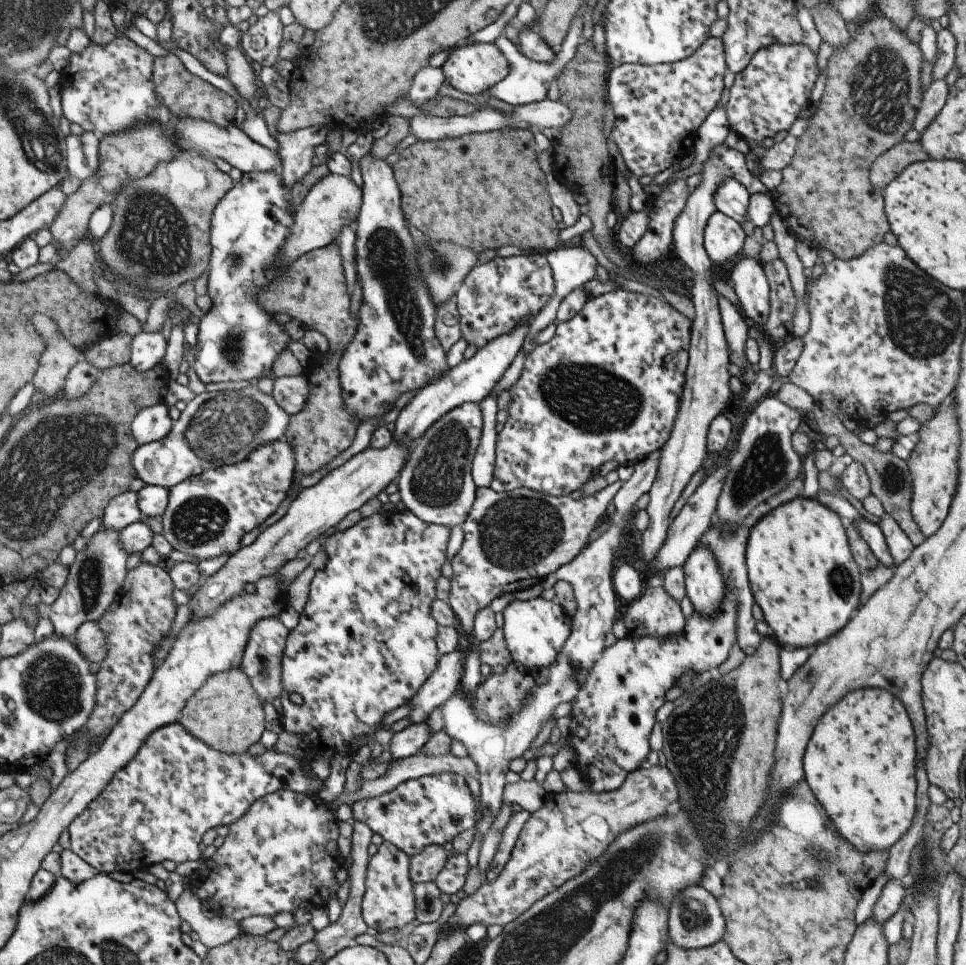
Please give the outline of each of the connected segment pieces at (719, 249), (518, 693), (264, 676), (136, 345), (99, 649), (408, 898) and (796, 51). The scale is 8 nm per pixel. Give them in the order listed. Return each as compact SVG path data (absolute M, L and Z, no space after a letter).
M716 210L703 227L702 246L715 266L726 267L731 258L739 254L745 237L733 218Z
M515 662L508 663L504 666L504 672L500 674L491 672L477 686L475 694L472 696L473 714L485 724L493 724L493 726L501 724L506 714L519 712L521 702L533 684L535 684L535 672L533 670L527 670Z
M278 617L259 618L249 630L247 644L241 655L240 670L251 682L253 692L257 694L259 702L271 701L271 698L281 694L281 659L289 630L279 621Z
M141 331L131 337L130 358L127 363L137 372L149 370L162 362L165 346L167 342L161 332L149 334Z
M94 621L80 624L72 638L75 648L79 650L79 654L83 654L83 658L87 658L90 662L103 662L107 654L105 636Z
M383 841L368 858L364 876L364 893L360 904L363 922L374 931L401 928L415 919L413 882L409 878L409 856L393 844Z
M771 44L757 50L743 70L734 74L734 80L729 89L729 98L725 104L725 114L729 129L737 133L745 142L747 148L759 146L766 138L772 138L777 132L789 130L799 112L809 101L809 92L813 89L819 71L816 66L817 52L813 54L803 44Z

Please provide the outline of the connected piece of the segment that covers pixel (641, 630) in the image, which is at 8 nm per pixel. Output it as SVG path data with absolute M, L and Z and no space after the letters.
M658 583L645 584L641 594L625 610L626 636L671 638L681 634L684 618L679 603Z

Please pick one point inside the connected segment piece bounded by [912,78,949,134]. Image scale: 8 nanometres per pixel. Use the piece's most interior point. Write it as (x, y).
(933, 98)

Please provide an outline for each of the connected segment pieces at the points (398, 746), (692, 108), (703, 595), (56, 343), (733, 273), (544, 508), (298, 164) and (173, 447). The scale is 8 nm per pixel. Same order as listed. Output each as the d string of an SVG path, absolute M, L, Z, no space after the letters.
M427 722L413 723L396 732L387 746L392 759L402 759L413 756L429 740L433 732L427 728Z
M707 36L707 40L693 54L671 64L623 63L621 66L609 67L605 101L609 102L614 116L609 136L619 149L628 172L637 178L651 176L679 163L687 154L693 152L697 128L707 114L717 106L721 92L725 88L725 67L721 39L711 36Z
M697 544L682 564L685 594L697 614L713 618L723 602L723 578L719 574L719 562L715 562L707 546Z
M35 315L32 323L45 348L39 356L35 374L30 382L35 390L43 394L44 401L48 401L60 395L67 373L82 354L63 334L59 334L59 328L51 318Z
M741 258L730 267L728 275L742 316L761 328L769 314L769 287L758 259Z
M617 479L578 500L568 495L551 496L523 487L505 493L495 492L489 487L476 488L467 518L461 525L461 547L451 560L449 598L446 600L458 619L463 640L476 643L473 635L475 614L479 614L479 610L494 598L535 586L579 554L621 483Z
M311 126L285 134L276 133L275 141L279 148L275 154L281 160L279 178L287 190L309 172L314 148L325 143L327 131L325 127Z
M253 383L241 390L207 386L207 390L186 402L161 440L138 445L131 457L135 476L146 485L167 489L206 469L242 461L261 444L284 439L289 415L275 404L270 394L267 384Z

